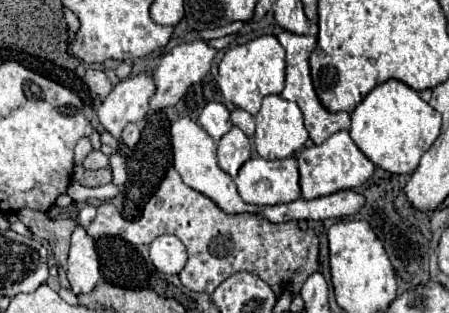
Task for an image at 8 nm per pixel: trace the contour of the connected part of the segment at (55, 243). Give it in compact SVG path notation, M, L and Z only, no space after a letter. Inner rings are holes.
M22 209L16 213L22 223L30 227L36 239L46 239L52 245L56 265L62 265L62 259L68 259L70 249L70 231L74 231L74 219L48 219L42 211Z

